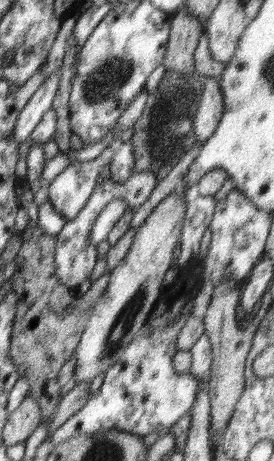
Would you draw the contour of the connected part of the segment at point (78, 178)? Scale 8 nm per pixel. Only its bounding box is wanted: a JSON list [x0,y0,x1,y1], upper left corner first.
[47,140,121,221]

